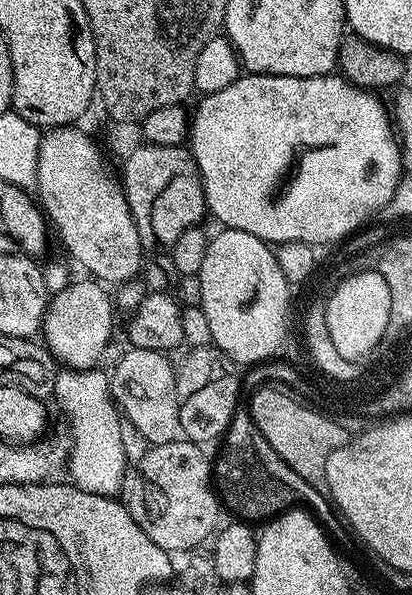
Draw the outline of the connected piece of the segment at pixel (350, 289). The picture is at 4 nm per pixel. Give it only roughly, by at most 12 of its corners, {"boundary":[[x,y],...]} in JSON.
{"boundary":[[380,271],[353,274],[325,301],[344,359],[368,358],[389,329]]}

